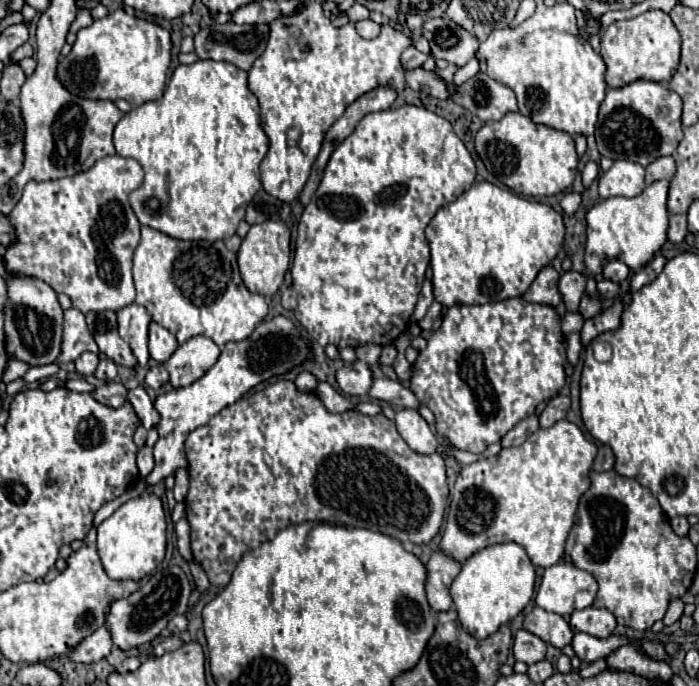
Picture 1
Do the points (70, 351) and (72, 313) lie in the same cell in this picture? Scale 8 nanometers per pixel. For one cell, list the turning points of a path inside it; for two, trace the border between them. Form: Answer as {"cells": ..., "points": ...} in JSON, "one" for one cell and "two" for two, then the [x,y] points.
{"cells":"one","points":[[70,333]]}

